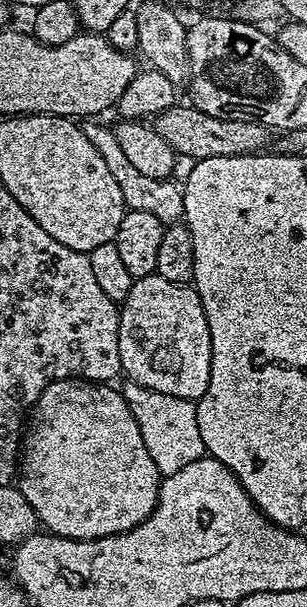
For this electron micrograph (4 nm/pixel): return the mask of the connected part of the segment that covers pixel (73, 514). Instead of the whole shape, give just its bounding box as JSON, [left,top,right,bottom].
[20,378,160,540]

